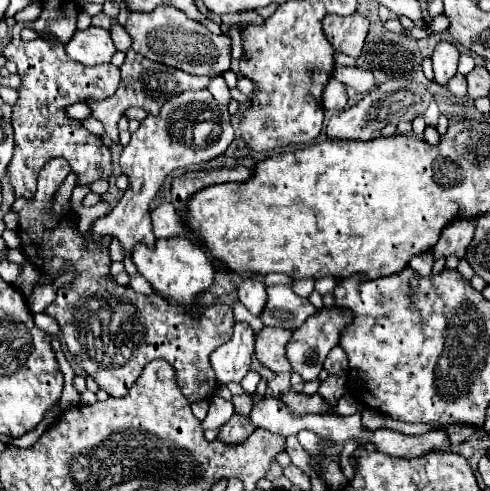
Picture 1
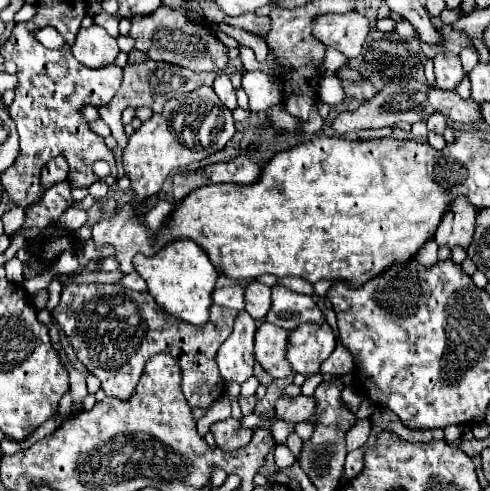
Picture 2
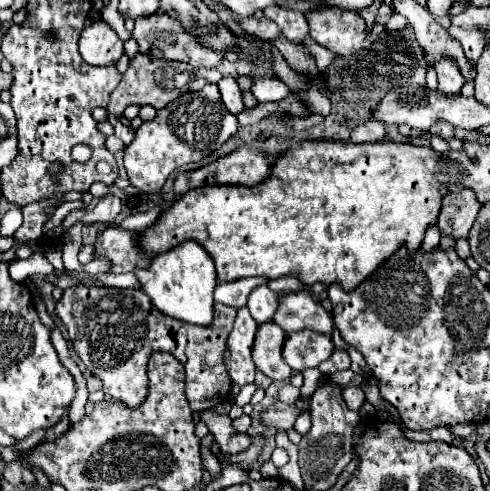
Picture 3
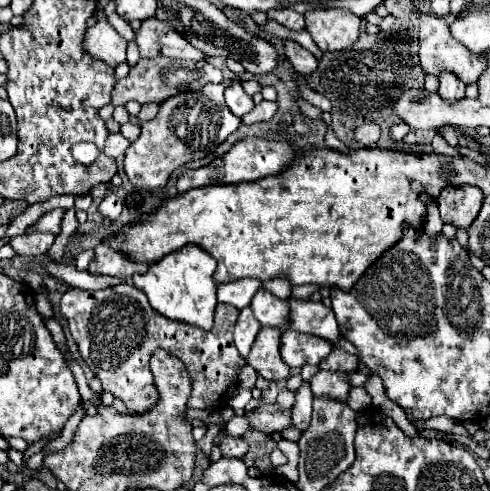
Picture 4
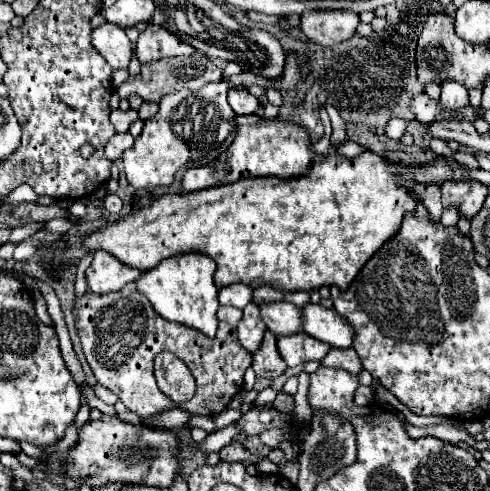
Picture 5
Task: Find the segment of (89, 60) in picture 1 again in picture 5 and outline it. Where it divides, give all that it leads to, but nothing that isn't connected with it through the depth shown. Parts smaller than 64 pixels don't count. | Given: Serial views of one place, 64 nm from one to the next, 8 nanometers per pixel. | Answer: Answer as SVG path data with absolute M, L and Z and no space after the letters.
M104 24L92 32L92 46L104 56L104 60L114 68L128 68L132 60L132 44L122 28L116 24Z

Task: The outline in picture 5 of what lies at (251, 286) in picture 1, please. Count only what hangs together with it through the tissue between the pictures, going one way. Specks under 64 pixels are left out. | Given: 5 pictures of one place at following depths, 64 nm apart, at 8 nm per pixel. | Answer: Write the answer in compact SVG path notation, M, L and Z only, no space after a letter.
M276 302L276 304L262 304L260 306L264 322L268 324L268 330L276 336L292 336L304 332L304 312L302 308L290 304L290 302Z

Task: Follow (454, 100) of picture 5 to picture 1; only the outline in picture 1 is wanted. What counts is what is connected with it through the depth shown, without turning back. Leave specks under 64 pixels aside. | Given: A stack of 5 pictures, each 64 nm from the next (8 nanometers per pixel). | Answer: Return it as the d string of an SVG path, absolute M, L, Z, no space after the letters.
M440 42L436 46L434 56L432 56L432 62L434 62L434 82L436 84L446 86L448 80L458 74L458 56L460 56L460 52L450 42Z

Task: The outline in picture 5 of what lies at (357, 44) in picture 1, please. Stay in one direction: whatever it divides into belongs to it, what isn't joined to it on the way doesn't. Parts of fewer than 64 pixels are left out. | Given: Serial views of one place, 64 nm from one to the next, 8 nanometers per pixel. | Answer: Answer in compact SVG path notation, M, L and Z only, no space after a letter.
M304 12L298 28L308 40L326 48L352 38L358 24L354 12Z

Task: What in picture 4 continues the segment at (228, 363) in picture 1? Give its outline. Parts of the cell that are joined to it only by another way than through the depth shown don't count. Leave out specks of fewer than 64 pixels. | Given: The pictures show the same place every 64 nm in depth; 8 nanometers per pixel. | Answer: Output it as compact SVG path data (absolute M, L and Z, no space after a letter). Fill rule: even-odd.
M244 308L238 316L238 322L236 322L236 330L234 330L234 342L236 342L236 348L238 352L246 358L254 340L256 340L256 334L260 332L260 322L254 318L252 314L252 308ZM246 364L246 366L240 370L238 380L240 380L240 388L252 390L252 388L254 388L254 382L256 382L256 370L254 370L252 366L248 366L248 364Z

